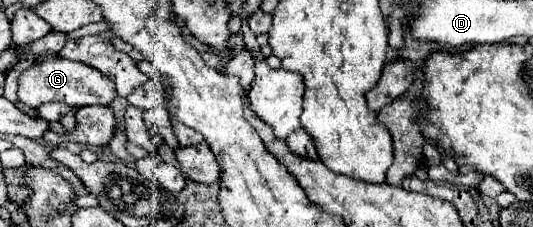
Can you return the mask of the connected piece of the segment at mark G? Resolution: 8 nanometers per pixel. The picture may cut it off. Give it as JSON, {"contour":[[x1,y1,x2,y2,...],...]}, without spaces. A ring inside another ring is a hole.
{"contour":[[52,57,38,61,18,77,18,99,30,107,38,107,48,101,62,101,66,105,84,107,84,105,110,105,116,97,114,83,100,71,80,61,70,61,62,57]]}

